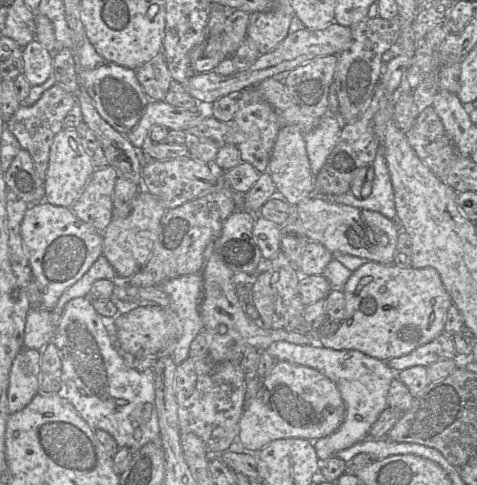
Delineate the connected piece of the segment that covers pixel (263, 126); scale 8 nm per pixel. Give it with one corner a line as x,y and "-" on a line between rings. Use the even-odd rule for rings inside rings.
255,87
244,89
234,96
237,98
238,110
234,119
225,123
234,123
245,135
245,141
237,146
242,162
250,163
258,172
263,173
267,171
282,122

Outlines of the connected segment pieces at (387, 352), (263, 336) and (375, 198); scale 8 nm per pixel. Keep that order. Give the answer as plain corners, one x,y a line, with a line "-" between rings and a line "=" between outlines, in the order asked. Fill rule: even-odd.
367,261
352,272
342,290
345,308
340,327
331,336
317,337
317,343
334,350
358,350
384,362
404,356
440,335
444,331
447,311
452,305
439,273
432,267
401,268
393,263
=
210,244
204,252
204,266
202,268
203,294
200,302
200,316
208,344
208,355
214,362
239,362
249,349
266,350
268,346
277,341
286,341
293,344
311,344
312,339
296,331
285,328
263,329
247,316
240,301
234,273
226,266
220,256
213,251
=
380,146
371,166
374,169
372,190
366,198
356,198
349,190
336,196
319,196
338,204
353,206
360,209
373,210
381,213
398,224
394,201
394,191
385,160
384,149

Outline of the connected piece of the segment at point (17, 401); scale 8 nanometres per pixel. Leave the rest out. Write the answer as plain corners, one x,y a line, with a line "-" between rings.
22,347
15,356
9,374
8,411
10,414
25,408
39,392
41,351

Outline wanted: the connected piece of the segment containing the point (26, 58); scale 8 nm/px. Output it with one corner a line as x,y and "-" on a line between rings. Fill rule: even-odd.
37,39
23,48
22,73
31,86
43,84
53,73
53,53

